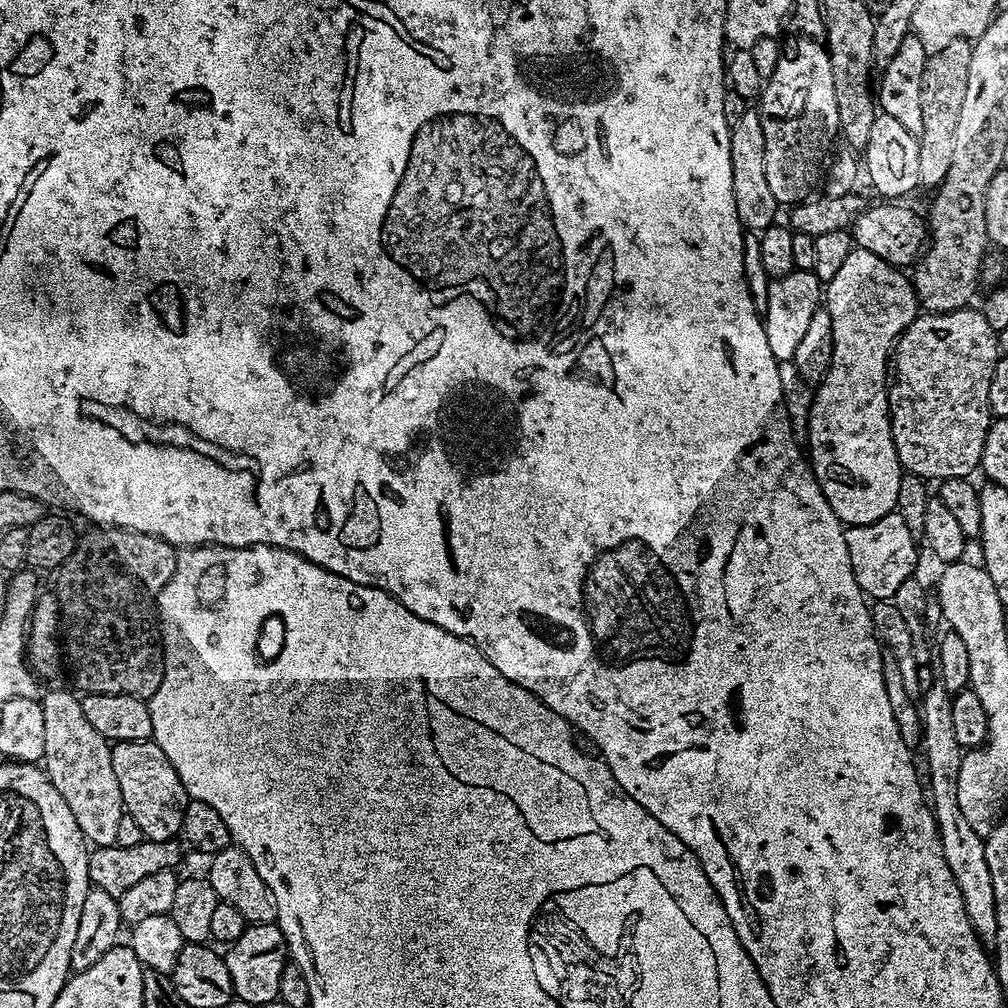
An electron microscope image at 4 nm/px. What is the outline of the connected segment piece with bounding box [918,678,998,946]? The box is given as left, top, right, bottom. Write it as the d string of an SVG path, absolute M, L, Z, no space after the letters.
M938 678L933 679L930 690L922 694L918 704L922 753L924 752L924 760L928 763L926 788L930 793L932 817L936 819L936 828L940 832L942 854L946 858L946 866L950 866L950 874L954 874L954 882L958 882L958 890L962 890L962 902L966 902L966 914L981 944L992 946L995 945L998 934L994 882L990 882L990 866L986 866L985 837L976 833L974 826L970 826L969 820L962 815L962 809L958 806L958 778L965 771L966 752L954 734L951 705L952 697Z

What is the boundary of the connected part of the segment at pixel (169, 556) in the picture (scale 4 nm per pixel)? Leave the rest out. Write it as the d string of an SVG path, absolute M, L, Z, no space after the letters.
M103 526L93 527L92 532L88 532L79 537L74 546L74 554L66 558L66 562L55 573L56 585L54 591L60 603L60 632L62 633L62 652L66 657L66 664L72 667L72 676L76 679L75 687L81 693L87 694L97 692L98 694L126 694L127 696L137 696L139 700L147 702L162 686L162 674L164 673L164 646L161 637L158 635L158 613L156 611L156 599L158 594L166 586L166 582L172 580L172 575L176 569L176 545L167 544L162 538L142 534L134 530L125 528L105 528Z

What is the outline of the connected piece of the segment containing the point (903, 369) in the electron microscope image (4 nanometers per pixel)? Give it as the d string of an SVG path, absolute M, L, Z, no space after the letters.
M969 306L966 308L959 308L953 312L924 312L923 314L917 315L914 322L910 322L910 326L905 332L900 335L899 340L896 341L896 347L894 349L894 355L890 360L890 383L888 386L888 414L892 418L892 437L894 438L894 446L896 447L896 453L900 459L901 469L905 473L912 473L916 476L920 476L925 482L939 482L942 480L949 480L950 478L958 478L959 476L968 478L973 474L972 471L977 471L980 468L980 459L984 453L984 447L986 446L986 438L988 437L988 429L992 427L993 415L990 410L990 378L994 378L994 366L996 361L1000 359L1002 353L998 343L998 333L990 326L990 322L986 322L986 318L981 314L975 307Z

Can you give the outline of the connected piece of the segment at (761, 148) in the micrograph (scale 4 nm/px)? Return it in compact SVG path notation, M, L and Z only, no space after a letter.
M746 111L730 127L730 170L734 174L734 206L738 210L741 229L759 234L778 220L778 205L766 182L766 138L762 138L759 111Z

